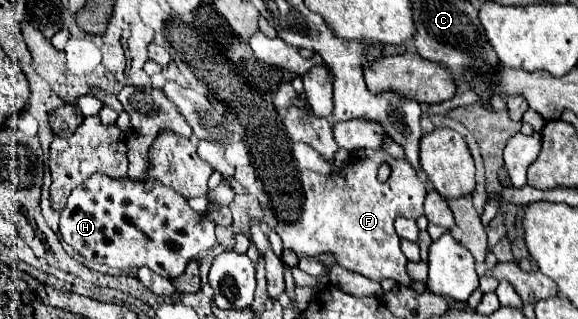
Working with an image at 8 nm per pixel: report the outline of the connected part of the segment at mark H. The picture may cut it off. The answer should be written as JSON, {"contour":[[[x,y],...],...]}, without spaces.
{"contour":[[[92,175],[86,183],[78,185],[60,213],[60,233],[62,239],[74,247],[80,255],[84,255],[90,261],[104,263],[108,267],[116,269],[126,269],[126,267],[150,267],[156,275],[176,279],[184,273],[186,265],[196,259],[200,253],[208,251],[214,247],[216,237],[214,237],[214,221],[208,219],[206,215],[194,213],[186,199],[178,195],[174,189],[168,189],[160,183],[154,183],[154,187],[144,191],[142,179],[134,181],[130,177],[120,177],[112,179],[106,175]]]}

